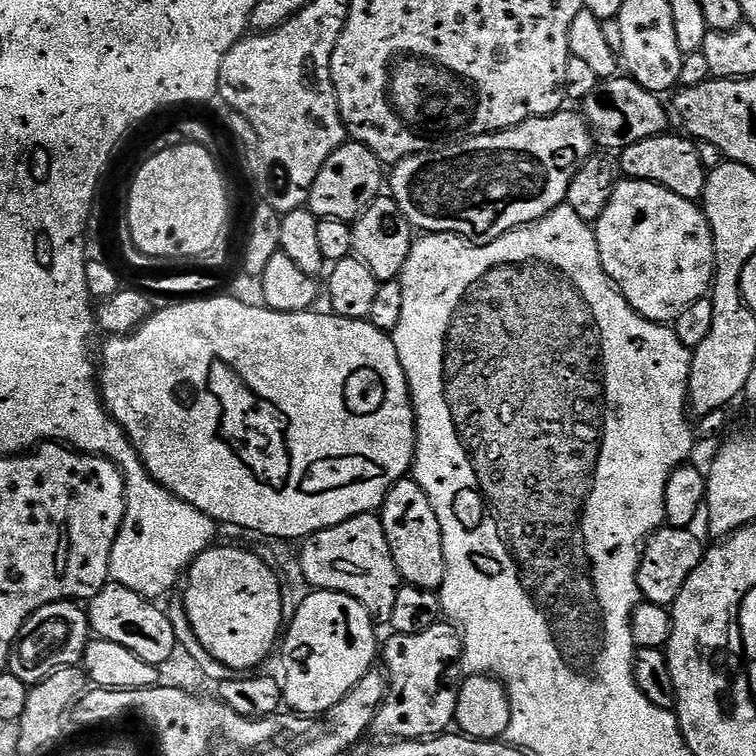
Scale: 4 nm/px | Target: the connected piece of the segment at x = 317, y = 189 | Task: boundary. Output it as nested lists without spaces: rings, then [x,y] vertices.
[[[345,142],[318,170],[318,178],[308,192],[307,207],[320,220],[354,222],[381,195],[383,184],[385,187],[386,168],[382,161],[364,144]]]

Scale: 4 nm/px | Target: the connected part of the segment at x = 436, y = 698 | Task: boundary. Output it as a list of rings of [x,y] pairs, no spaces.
[[[437,622],[418,634],[392,634],[382,644],[382,665],[388,693],[372,719],[371,731],[392,740],[422,740],[442,736],[456,718],[457,685],[452,685],[448,668],[461,663],[464,655],[462,632],[451,622]]]

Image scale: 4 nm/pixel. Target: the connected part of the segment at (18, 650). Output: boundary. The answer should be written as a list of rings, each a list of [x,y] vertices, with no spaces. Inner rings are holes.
[[[60,600],[56,604],[42,606],[24,623],[18,638],[12,643],[7,671],[14,674],[14,678],[22,678],[29,686],[45,680],[54,670],[62,670],[79,665],[84,658],[84,651],[90,639],[90,625],[87,611],[79,603]]]

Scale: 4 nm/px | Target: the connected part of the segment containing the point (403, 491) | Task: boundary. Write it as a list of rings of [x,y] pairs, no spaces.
[[[405,478],[390,491],[384,500],[384,507],[379,509],[378,515],[382,526],[386,530],[386,542],[390,542],[390,554],[394,554],[394,566],[398,566],[398,574],[404,584],[413,584],[419,588],[438,590],[444,585],[446,578],[446,558],[442,546],[442,526],[438,526],[438,514],[434,514],[434,506],[430,506],[430,498],[422,490],[422,486],[415,479]]]

